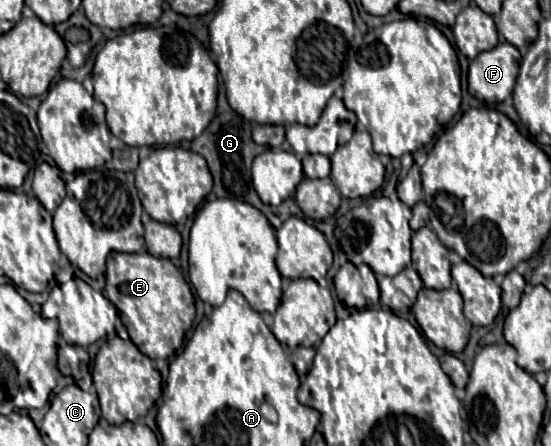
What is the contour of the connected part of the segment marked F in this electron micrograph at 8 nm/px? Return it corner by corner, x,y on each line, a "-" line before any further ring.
510,43
480,53
468,71
468,93
484,103
502,103
514,89
520,53

